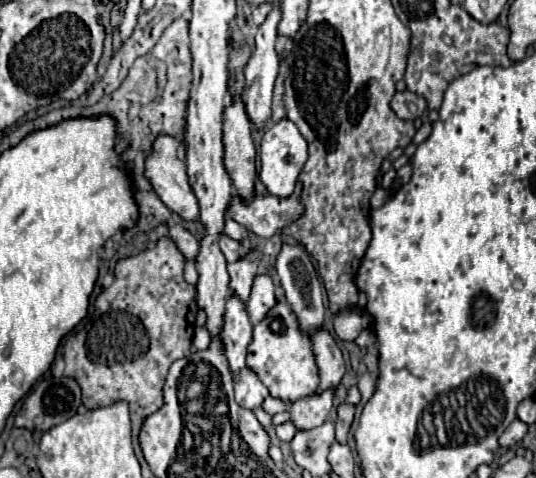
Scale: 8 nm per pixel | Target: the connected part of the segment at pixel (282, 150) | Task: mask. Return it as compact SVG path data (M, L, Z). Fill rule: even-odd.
M283 118L265 130L263 140L261 140L261 172L259 172L259 178L265 184L269 194L279 196L279 198L291 196L305 160L307 160L307 142L299 134L297 126L291 120Z

